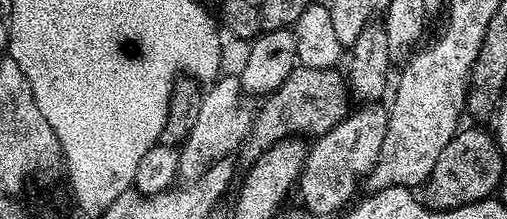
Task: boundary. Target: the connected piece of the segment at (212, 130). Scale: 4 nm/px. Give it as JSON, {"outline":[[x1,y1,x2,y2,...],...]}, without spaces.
{"outline":[[223,75,216,81,212,82,207,90,202,95,201,106,198,112,198,120,191,130,191,134,185,139,180,147,179,156,179,179,184,182,195,182,204,175,207,168,212,164,225,159,226,154,230,155,237,151,241,143,247,136,252,121,252,112,244,106,242,98,244,99,243,89,240,87,239,79,235,76]]}

